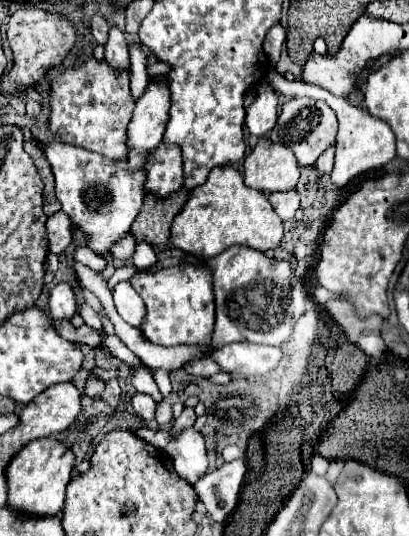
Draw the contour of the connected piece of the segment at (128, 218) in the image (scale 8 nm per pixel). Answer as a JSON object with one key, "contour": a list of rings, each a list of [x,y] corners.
{"contour":[[[151,79],[145,89],[145,95],[135,103],[133,119],[127,127],[125,159],[113,161],[99,153],[91,153],[57,139],[39,143],[47,161],[51,163],[55,175],[55,193],[63,213],[67,213],[71,221],[91,237],[89,247],[95,253],[99,255],[107,253],[109,247],[129,231],[133,219],[137,217],[147,183],[145,163],[149,155],[161,145],[165,123],[167,123],[167,89],[159,87],[159,81]]]}

